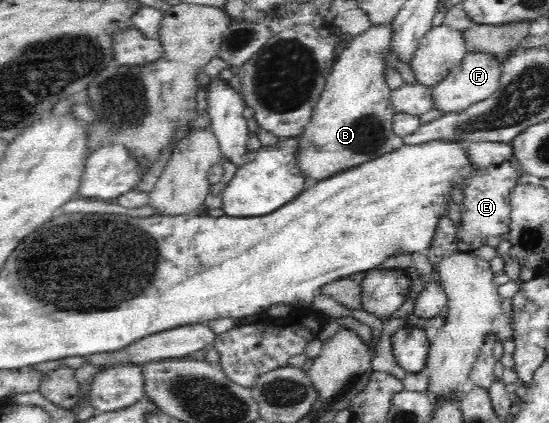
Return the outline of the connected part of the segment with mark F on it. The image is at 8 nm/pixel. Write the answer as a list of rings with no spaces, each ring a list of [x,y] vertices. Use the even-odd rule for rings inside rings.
[[[470,51],[465,54],[463,62],[450,70],[448,76],[431,87],[434,108],[446,113],[460,112],[471,104],[485,101],[500,86],[503,62],[495,54],[484,51]]]

